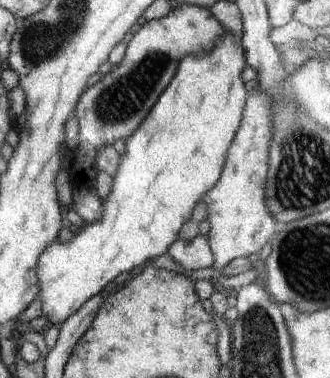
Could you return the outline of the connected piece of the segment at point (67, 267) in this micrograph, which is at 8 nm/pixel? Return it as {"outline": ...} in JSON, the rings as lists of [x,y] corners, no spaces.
{"outline":[[[225,30],[223,38],[220,39],[220,42],[214,46],[214,49],[210,53],[207,53],[205,56],[189,55],[180,60],[173,80],[171,80],[169,86],[163,91],[163,94],[161,94],[159,100],[155,103],[155,106],[152,106],[151,112],[147,115],[147,118],[141,122],[139,128],[137,128],[131,136],[126,138],[125,152],[120,155],[119,166],[117,172],[113,176],[111,194],[108,194],[102,200],[102,213],[100,218],[95,222],[83,224],[81,228],[75,229],[75,233],[71,240],[63,242],[59,238],[55,239],[39,255],[34,269],[40,284],[38,299],[41,300],[42,315],[47,318],[47,322],[50,324],[47,329],[52,325],[61,326],[62,328],[62,324],[72,314],[75,314],[87,300],[99,294],[103,288],[105,288],[109,282],[113,282],[119,274],[130,272],[133,268],[137,268],[137,266],[147,264],[150,260],[153,260],[153,258],[157,259],[159,256],[163,256],[168,248],[178,239],[183,224],[191,220],[195,205],[201,203],[202,198],[217,184],[223,170],[223,165],[226,162],[229,147],[235,138],[235,133],[239,130],[248,95],[247,89],[249,87],[241,81],[241,73],[245,66],[246,62],[244,59],[244,49],[242,48],[242,38],[237,39]]]}

